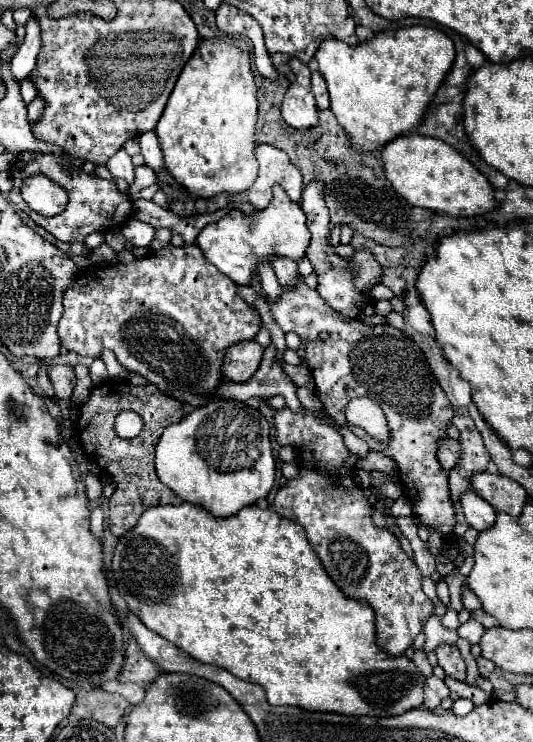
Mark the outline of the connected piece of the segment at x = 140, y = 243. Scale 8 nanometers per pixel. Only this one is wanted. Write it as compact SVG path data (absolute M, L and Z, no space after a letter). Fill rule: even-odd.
M129 220L125 226L123 226L123 236L127 238L127 242L135 248L145 248L151 244L153 236L155 236L155 228L145 224L145 222L139 222L139 220Z

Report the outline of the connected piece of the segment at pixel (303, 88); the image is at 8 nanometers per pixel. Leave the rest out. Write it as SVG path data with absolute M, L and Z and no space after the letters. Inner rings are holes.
M291 58L289 66L297 78L285 92L283 108L281 108L283 120L297 130L313 128L319 122L319 116L317 116L319 108L317 108L315 96L311 92L311 70L297 58Z

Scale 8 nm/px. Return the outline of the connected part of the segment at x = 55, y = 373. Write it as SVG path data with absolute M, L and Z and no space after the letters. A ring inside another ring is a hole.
M41 364L41 366L49 370L49 378L55 388L55 398L71 398L73 388L75 388L73 368L71 366L47 366L47 364Z

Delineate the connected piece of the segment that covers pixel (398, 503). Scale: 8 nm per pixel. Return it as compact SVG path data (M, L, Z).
M402 496L399 500L394 501L390 511L394 518L400 518L411 515L412 507L409 500L405 496Z

